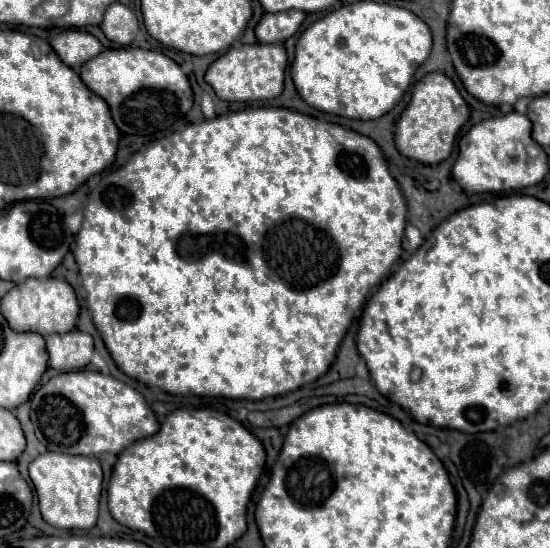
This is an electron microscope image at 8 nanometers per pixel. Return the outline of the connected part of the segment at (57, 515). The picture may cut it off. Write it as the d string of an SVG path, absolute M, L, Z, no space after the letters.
M43 453L29 465L29 477L35 485L43 521L59 529L91 529L97 521L103 471L95 457Z

